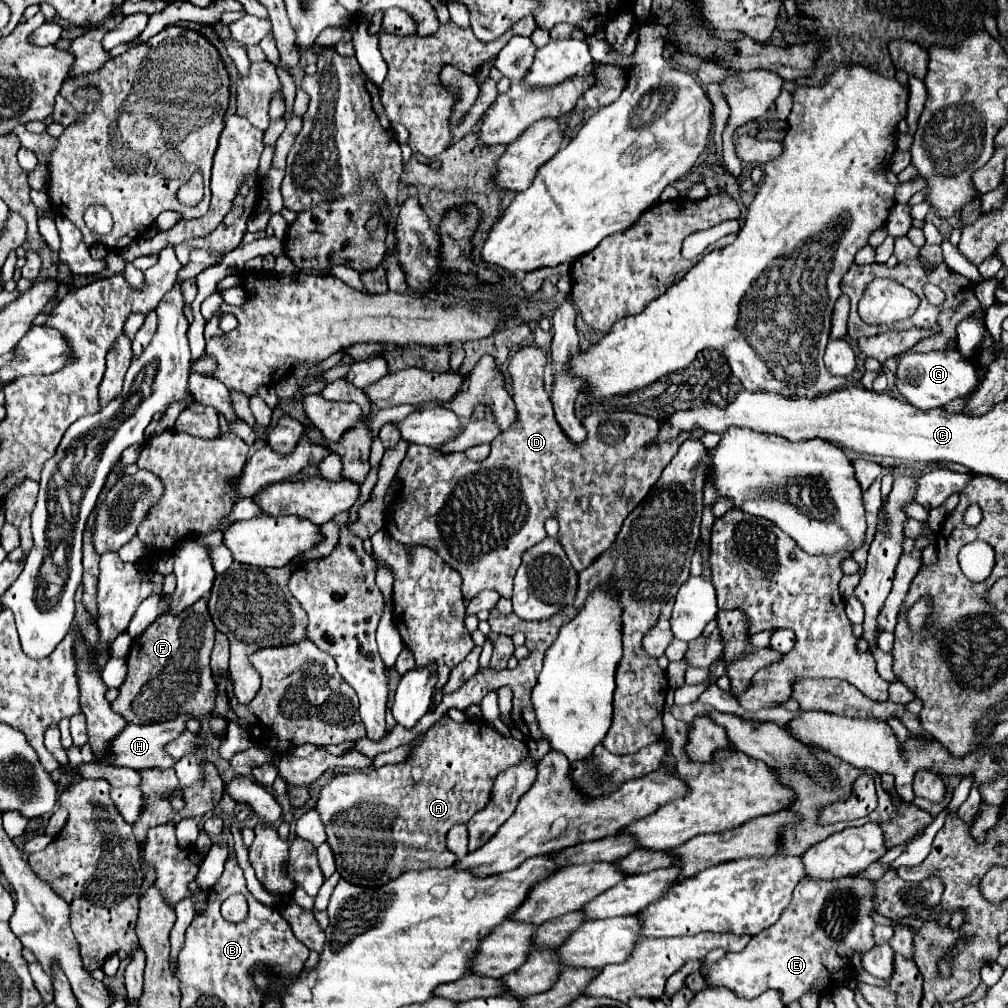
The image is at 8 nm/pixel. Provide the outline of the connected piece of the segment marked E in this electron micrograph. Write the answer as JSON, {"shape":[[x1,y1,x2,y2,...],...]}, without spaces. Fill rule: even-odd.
{"shape":[[841,877,833,881,821,881,821,879,803,879,799,887,795,887,795,895,787,907,787,911,781,913,779,921,771,925,771,929,761,931,755,935,749,945,741,953,727,953,721,961,713,963,707,973,703,975,705,983,709,987,727,987,735,995,743,999,755,999,767,989,775,989,781,993,783,1003,793,1003,799,999,803,993,813,991,813,987,819,993,825,993,825,969,827,975,831,977,833,985,827,985,827,989,839,987,845,979,849,979,849,969,851,969,851,953,865,953,869,951,875,943,871,937,873,929,873,919,871,911,873,909,873,883,869,879,853,879,853,877]]}

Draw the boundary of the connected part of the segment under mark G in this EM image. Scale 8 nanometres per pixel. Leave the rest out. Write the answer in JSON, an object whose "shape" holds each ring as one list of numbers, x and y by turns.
{"shape":[[957,349,947,351,929,351,929,353,907,353,901,355,897,361,897,373,895,373,895,387,899,395,911,403,913,407,919,407,923,411,943,407,945,403,953,401,955,397,971,395,977,387,977,371,975,365,963,357]]}

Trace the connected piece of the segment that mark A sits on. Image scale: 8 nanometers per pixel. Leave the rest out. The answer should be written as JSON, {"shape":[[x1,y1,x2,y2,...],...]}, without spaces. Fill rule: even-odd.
{"shape":[[443,717,425,733,421,745,415,747,411,757,403,763,383,765,371,773,355,771,333,777,319,793,315,809,325,823,327,843,335,855,339,875,343,879,351,879,353,875,363,877,367,873,387,873,387,879,395,879,413,869,425,871,451,867,457,857,445,845,447,831,457,823,467,823,477,811,481,811,489,803,495,775,521,763,525,757,525,743,495,733,483,719,461,725,449,717]]}

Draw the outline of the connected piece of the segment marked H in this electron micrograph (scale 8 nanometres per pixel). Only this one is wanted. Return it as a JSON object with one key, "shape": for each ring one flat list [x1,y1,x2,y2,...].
{"shape":[[179,715,179,719,171,719,167,723,149,723,149,725,127,725,119,737,113,739,111,745,111,763,131,769,149,769,149,767,173,767,177,763,175,757,167,755,165,747,171,739,177,739,187,727,187,715]]}

